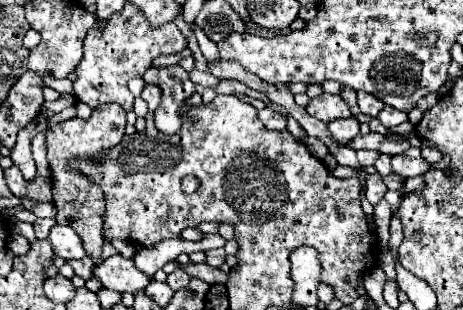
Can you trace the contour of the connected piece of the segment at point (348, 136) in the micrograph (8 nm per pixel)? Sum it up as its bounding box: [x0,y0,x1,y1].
[328,118,360,144]

